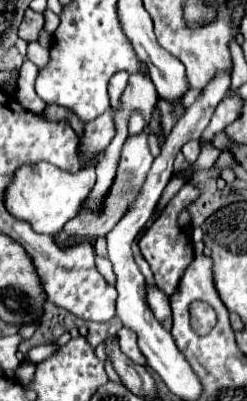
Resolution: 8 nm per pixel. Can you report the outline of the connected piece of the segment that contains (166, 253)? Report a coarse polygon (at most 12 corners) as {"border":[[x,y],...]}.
{"border":[[185,185],[151,225],[139,249],[167,295],[193,259],[177,215],[199,191]]}

